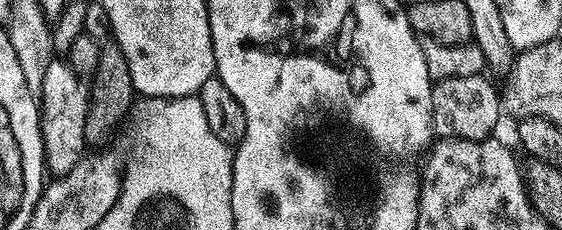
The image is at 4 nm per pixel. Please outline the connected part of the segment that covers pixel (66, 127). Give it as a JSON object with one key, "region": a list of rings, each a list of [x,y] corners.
{"region":[[[54,58],[46,66],[46,78],[38,96],[42,107],[40,132],[44,135],[44,162],[53,177],[65,176],[78,166],[86,154],[86,120],[90,105],[90,88],[85,77],[63,59]]]}

